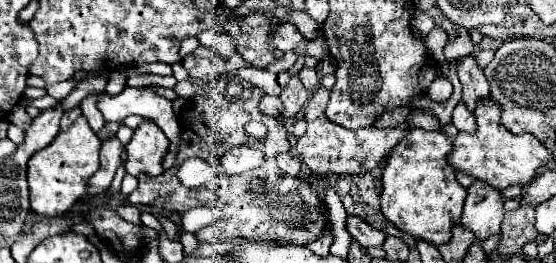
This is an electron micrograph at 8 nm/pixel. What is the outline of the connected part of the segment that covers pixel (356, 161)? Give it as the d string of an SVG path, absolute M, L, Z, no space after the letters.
M319 87L311 99L307 101L307 107L303 109L303 115L307 119L307 131L303 137L297 139L297 153L301 155L301 161L315 173L315 175L359 175L359 173L369 173L381 169L381 165L387 161L395 145L411 131L411 129L399 129L399 127L389 127L389 129L379 129L379 127L365 127L359 131L351 131L345 127L339 127L337 123L329 121L325 115L327 103L329 103L331 91L325 87Z

